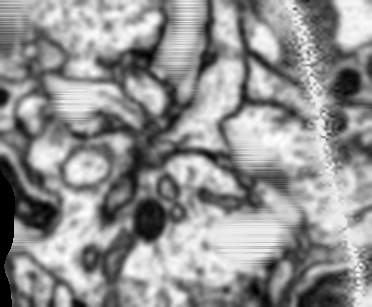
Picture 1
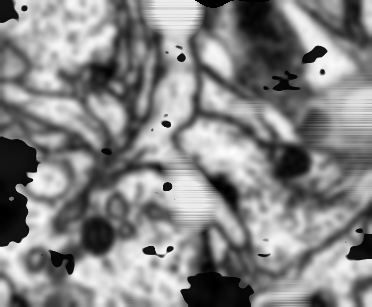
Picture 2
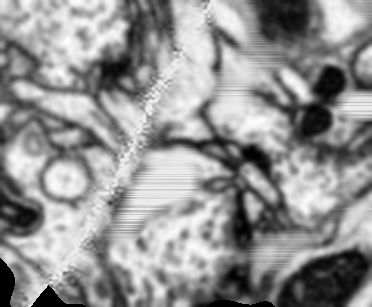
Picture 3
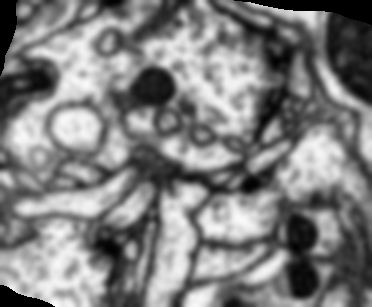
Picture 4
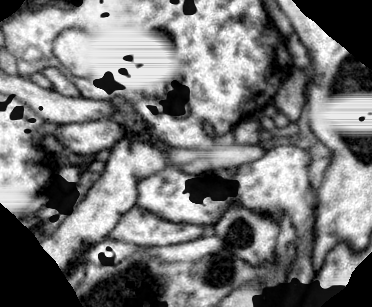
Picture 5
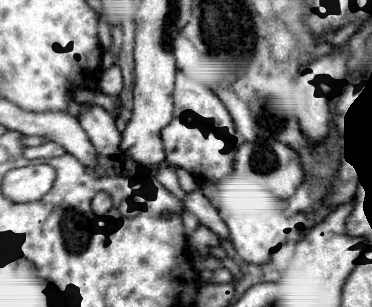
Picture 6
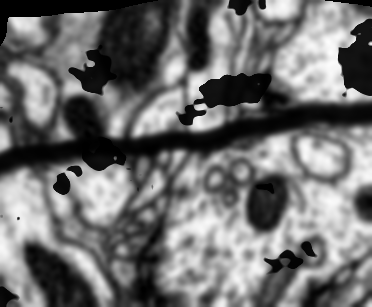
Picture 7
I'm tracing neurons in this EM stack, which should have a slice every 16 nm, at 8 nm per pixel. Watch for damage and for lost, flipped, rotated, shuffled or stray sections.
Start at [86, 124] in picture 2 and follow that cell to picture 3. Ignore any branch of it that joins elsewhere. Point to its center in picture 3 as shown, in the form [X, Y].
[82, 109]

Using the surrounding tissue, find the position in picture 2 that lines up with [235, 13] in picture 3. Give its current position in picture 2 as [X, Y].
[222, 50]

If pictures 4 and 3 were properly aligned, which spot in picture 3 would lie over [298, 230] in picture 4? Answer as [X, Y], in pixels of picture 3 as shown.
[311, 124]

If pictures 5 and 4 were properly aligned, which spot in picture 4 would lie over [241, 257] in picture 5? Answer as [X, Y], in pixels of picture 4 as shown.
[314, 254]

